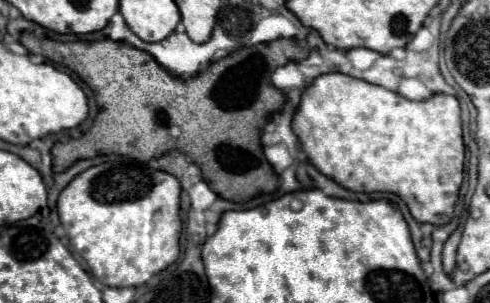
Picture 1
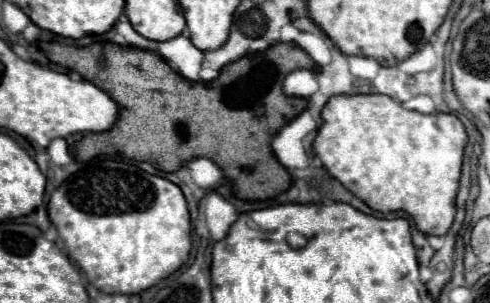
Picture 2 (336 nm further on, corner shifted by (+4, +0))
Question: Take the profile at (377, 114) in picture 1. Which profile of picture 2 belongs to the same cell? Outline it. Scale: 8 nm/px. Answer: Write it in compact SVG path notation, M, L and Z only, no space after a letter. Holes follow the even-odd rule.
M333 95L327 105L321 111L321 127L317 131L317 137L313 141L313 149L315 155L323 161L325 169L337 179L341 181L353 195L357 195L359 199L363 199L371 209L389 213L389 211L405 211L413 217L417 229L425 235L445 235L455 219L455 195L459 189L459 175L461 175L461 161L463 161L463 149L465 149L465 141L467 141L467 133L463 123L453 115L453 113L419 113L419 111L409 111L405 109L399 101L387 97L387 95Z

